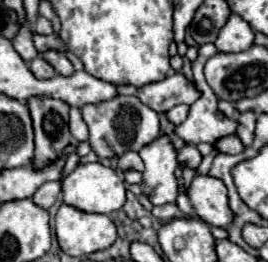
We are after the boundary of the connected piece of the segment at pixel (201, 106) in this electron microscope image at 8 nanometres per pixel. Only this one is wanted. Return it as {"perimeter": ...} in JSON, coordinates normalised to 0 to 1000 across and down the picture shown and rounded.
{"perimeter":[[[757,168],[743,176],[743,214],[713,237],[713,267],[728,290],[728,328],[750,351],[743,382],[728,382],[713,397],[705,443],[690,466],[675,466],[668,481],[653,481],[653,511],[713,550],[743,550],[743,542],[780,542],[795,550],[802,527],[832,527],[847,511],[877,511],[884,466],[862,450],[840,450],[817,420],[810,420],[810,374],[795,359],[795,344],[780,336],[780,321],[757,298],[757,244],[802,206],[802,176],[795,168]]]}

